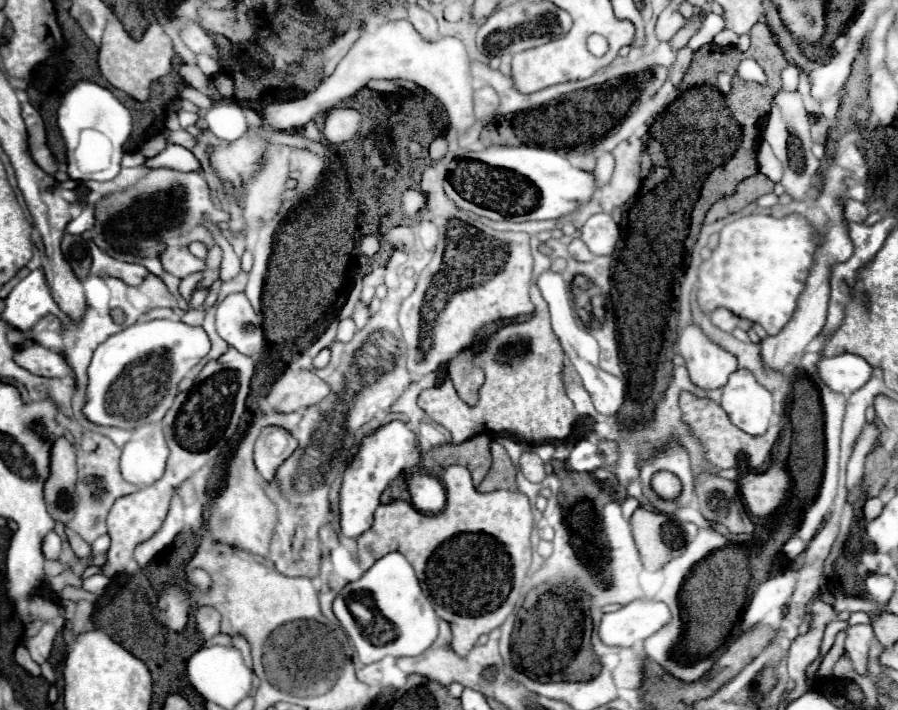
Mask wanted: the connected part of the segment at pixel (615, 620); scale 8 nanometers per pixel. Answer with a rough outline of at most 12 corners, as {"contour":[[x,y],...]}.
{"contour":[[638,599],[606,613],[600,639],[632,647],[654,635],[672,613],[666,603]]}

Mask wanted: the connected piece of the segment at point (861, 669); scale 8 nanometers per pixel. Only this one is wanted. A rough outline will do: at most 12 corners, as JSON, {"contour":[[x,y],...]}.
{"contour":[[872,625],[846,629],[846,655],[858,675],[868,675]]}

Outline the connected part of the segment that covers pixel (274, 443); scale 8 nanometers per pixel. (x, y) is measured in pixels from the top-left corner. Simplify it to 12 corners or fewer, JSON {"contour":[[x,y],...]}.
{"contour":[[264,427],[254,463],[266,481],[298,441],[284,427]]}

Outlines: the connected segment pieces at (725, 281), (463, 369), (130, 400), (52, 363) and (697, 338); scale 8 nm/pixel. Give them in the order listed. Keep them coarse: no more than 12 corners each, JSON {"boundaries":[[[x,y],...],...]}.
{"boundaries":[[[748,215],[698,271],[700,309],[776,335],[816,249],[802,215]],[[474,349],[448,363],[458,393],[478,393],[484,373],[474,365]],[[134,323],[98,345],[84,415],[160,421],[208,353],[198,325]],[[34,341],[16,353],[16,363],[42,377],[68,377],[60,353]],[[694,323],[680,329],[678,353],[702,389],[726,385],[736,357]]]}

